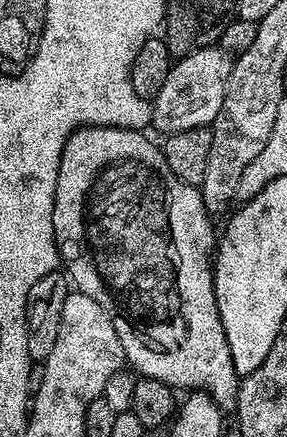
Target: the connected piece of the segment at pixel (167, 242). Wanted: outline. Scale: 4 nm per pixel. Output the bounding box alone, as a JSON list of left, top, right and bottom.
[52,126,240,408]

